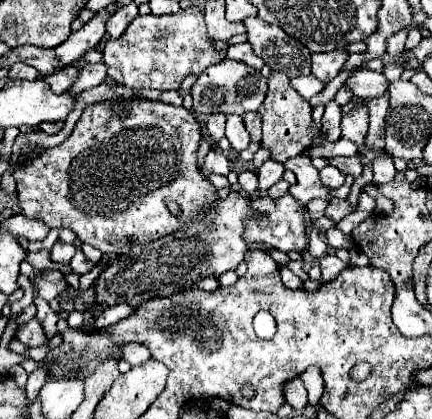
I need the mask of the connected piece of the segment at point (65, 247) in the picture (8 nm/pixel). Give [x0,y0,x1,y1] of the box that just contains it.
[51,241,75,265]

